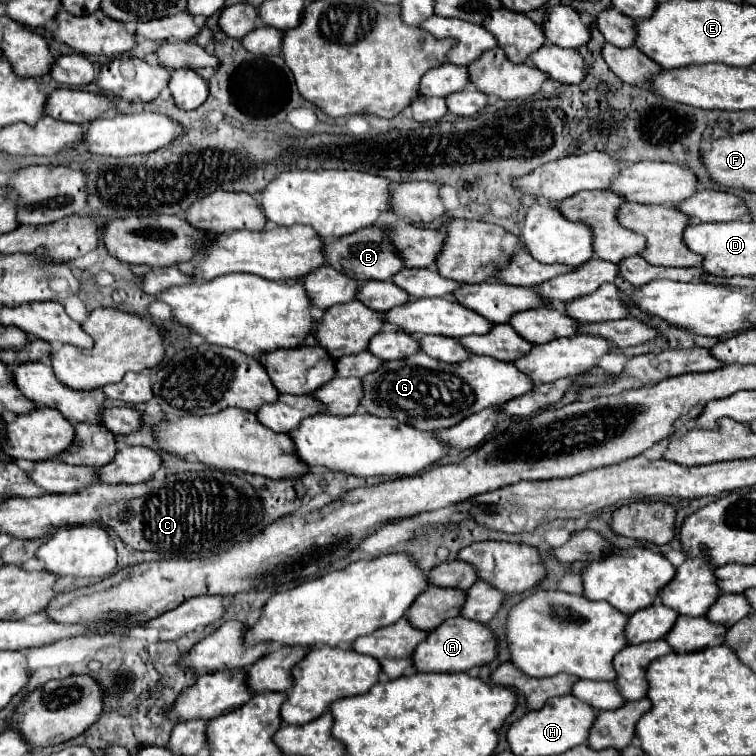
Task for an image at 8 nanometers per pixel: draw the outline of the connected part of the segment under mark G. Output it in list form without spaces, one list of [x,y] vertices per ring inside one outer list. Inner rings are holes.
[[[420,351],[400,361],[388,361],[378,371],[366,375],[362,407],[372,415],[396,417],[422,429],[446,429],[476,411],[522,397],[530,389],[530,377],[518,371],[514,363],[486,355],[472,355],[462,363],[444,363]]]

